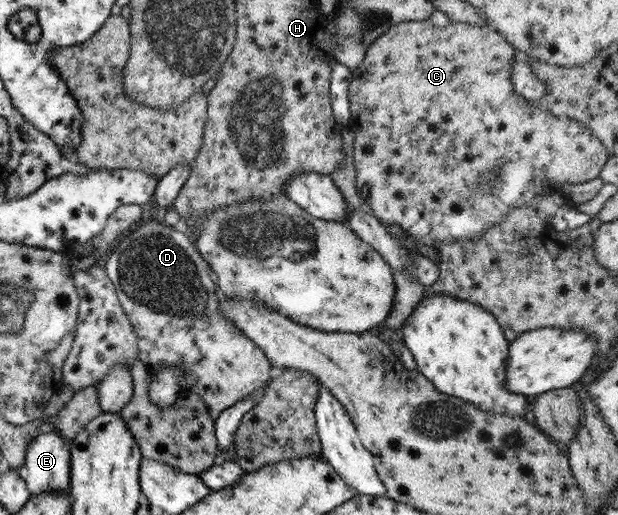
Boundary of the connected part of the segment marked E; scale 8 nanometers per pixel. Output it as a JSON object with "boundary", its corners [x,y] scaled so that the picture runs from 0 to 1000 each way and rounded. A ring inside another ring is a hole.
{"boundary":[[[91,837],[58,845],[42,866],[32,926],[42,938],[49,961],[74,953],[94,953],[107,961],[112,953],[113,876],[107,872],[110,852]]]}

